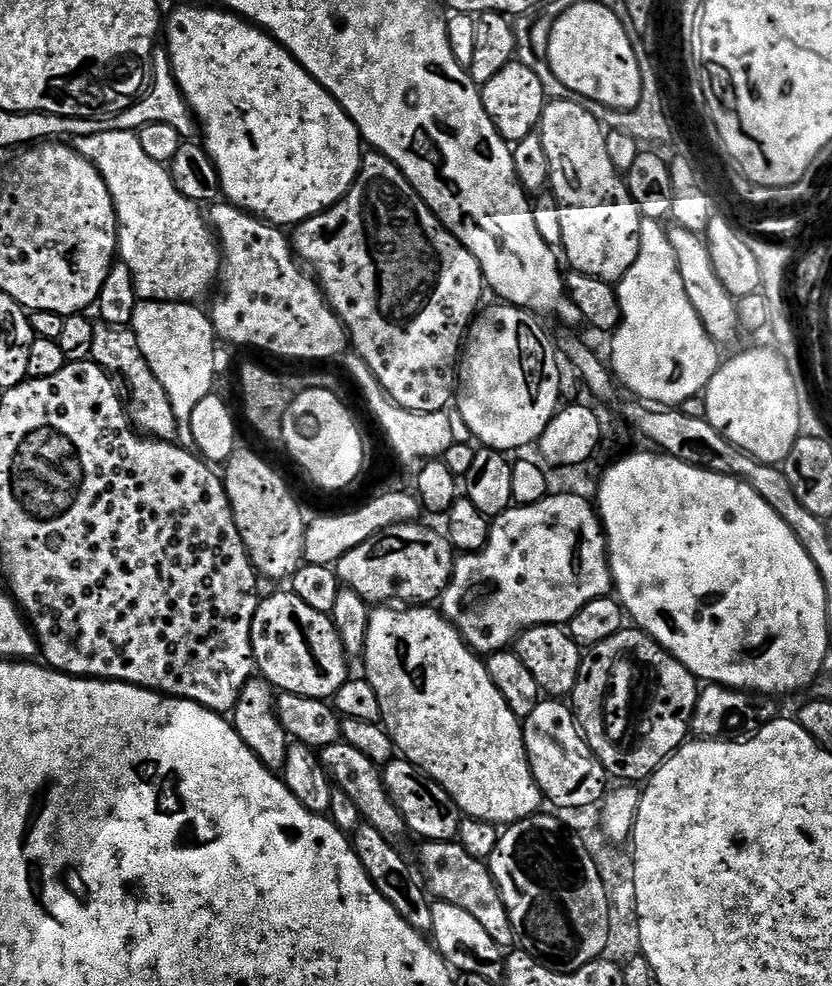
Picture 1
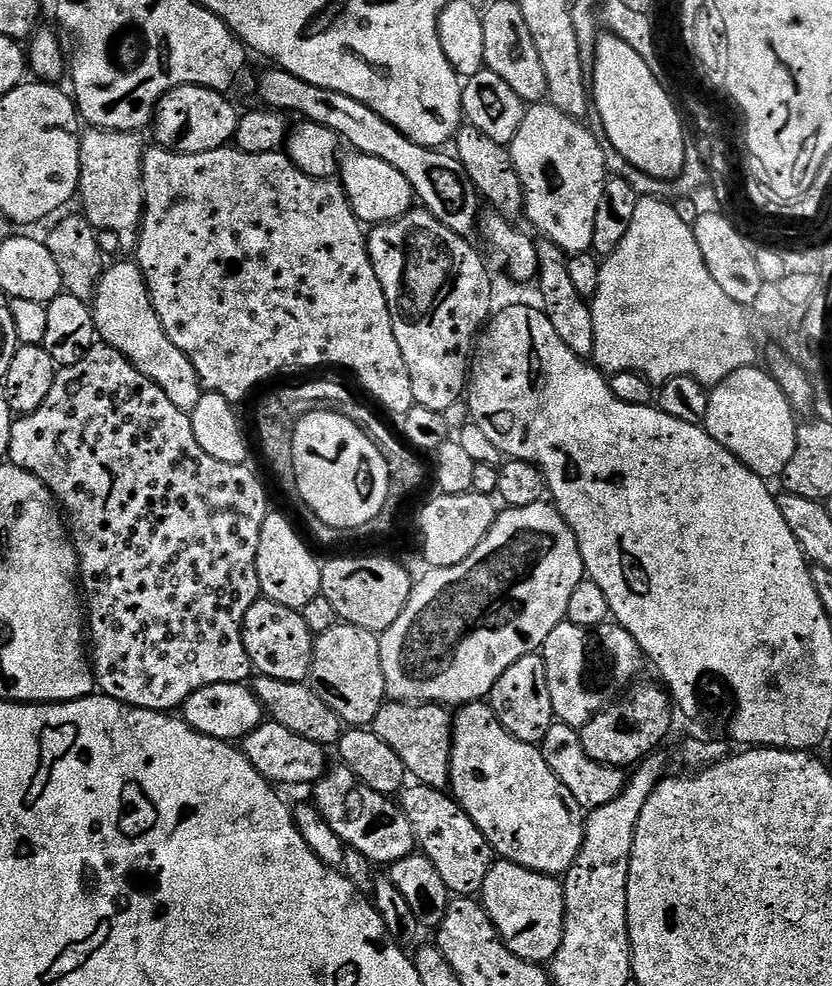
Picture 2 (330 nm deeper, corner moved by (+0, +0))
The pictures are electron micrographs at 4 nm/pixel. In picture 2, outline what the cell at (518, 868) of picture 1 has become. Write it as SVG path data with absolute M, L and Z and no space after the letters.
M497 859L486 874L482 903L502 942L515 956L541 966L556 957L564 933L564 885L557 877Z

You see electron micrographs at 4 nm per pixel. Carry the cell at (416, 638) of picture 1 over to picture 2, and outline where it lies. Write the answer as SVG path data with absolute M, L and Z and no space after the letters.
M477 702L463 705L452 717L452 770L450 792L466 814L482 830L490 842L493 853L547 876L563 877L578 858L584 845L585 809L580 807L578 798L562 786L562 782L550 770L543 751L535 744L527 744L514 738L498 722L491 703Z

